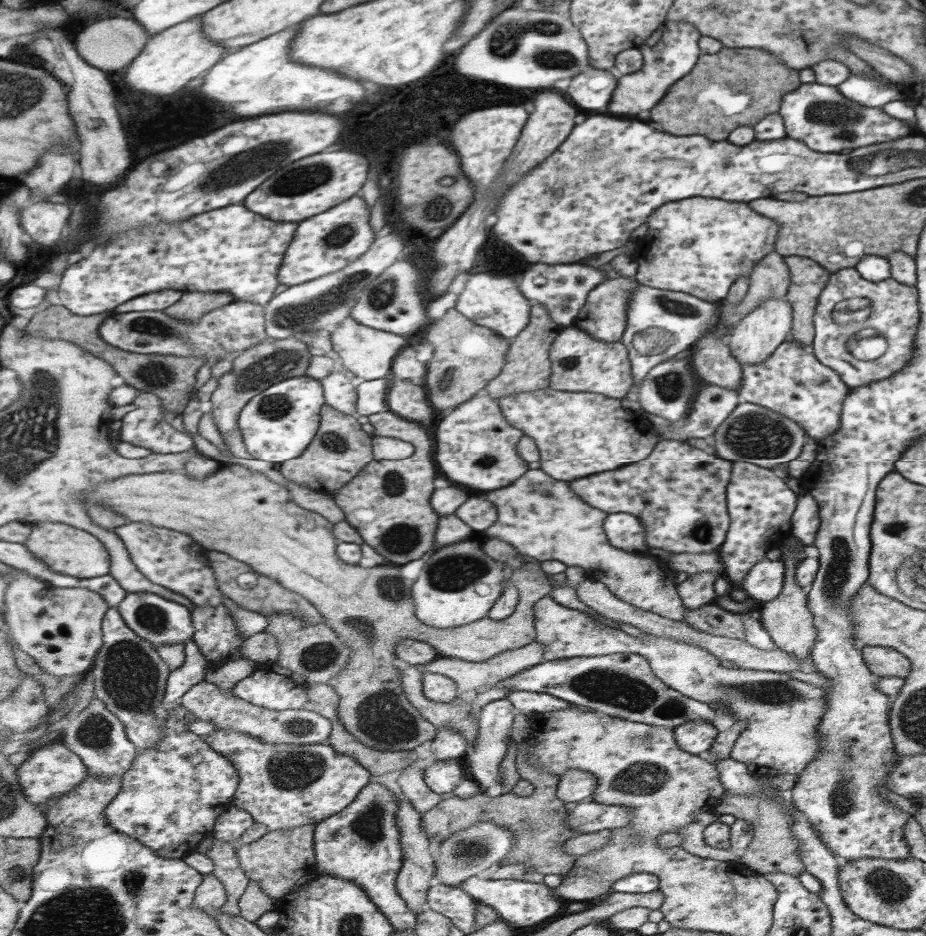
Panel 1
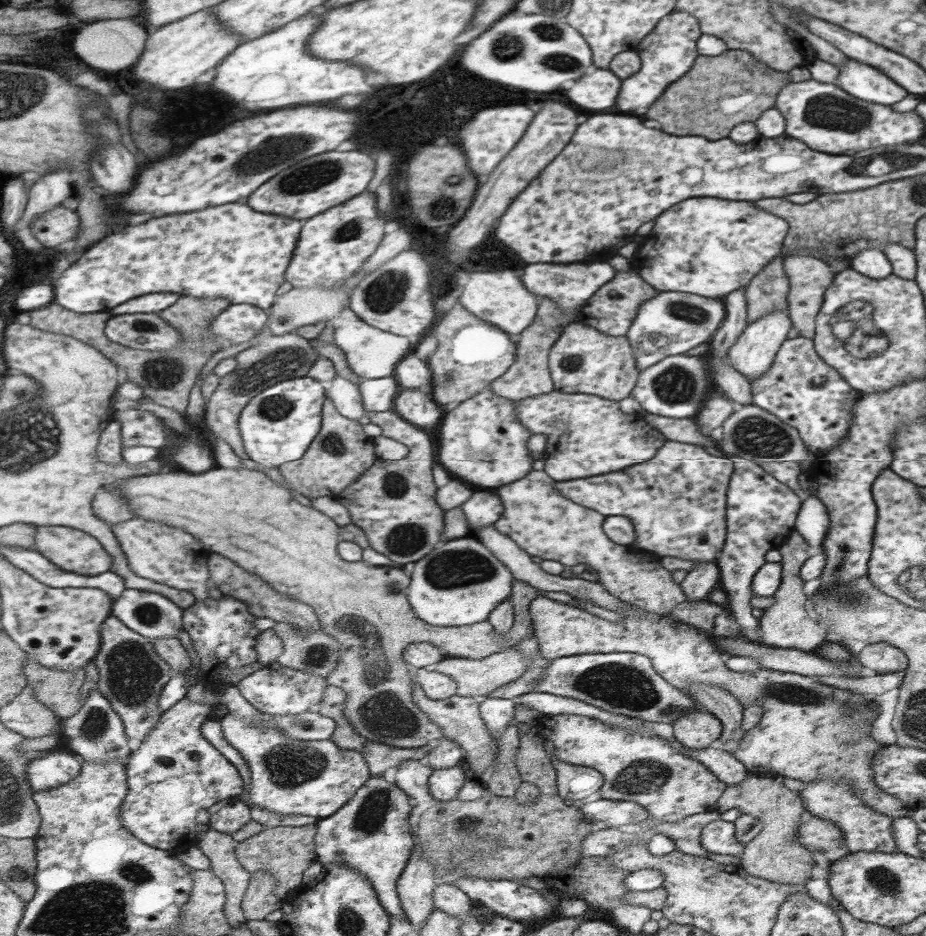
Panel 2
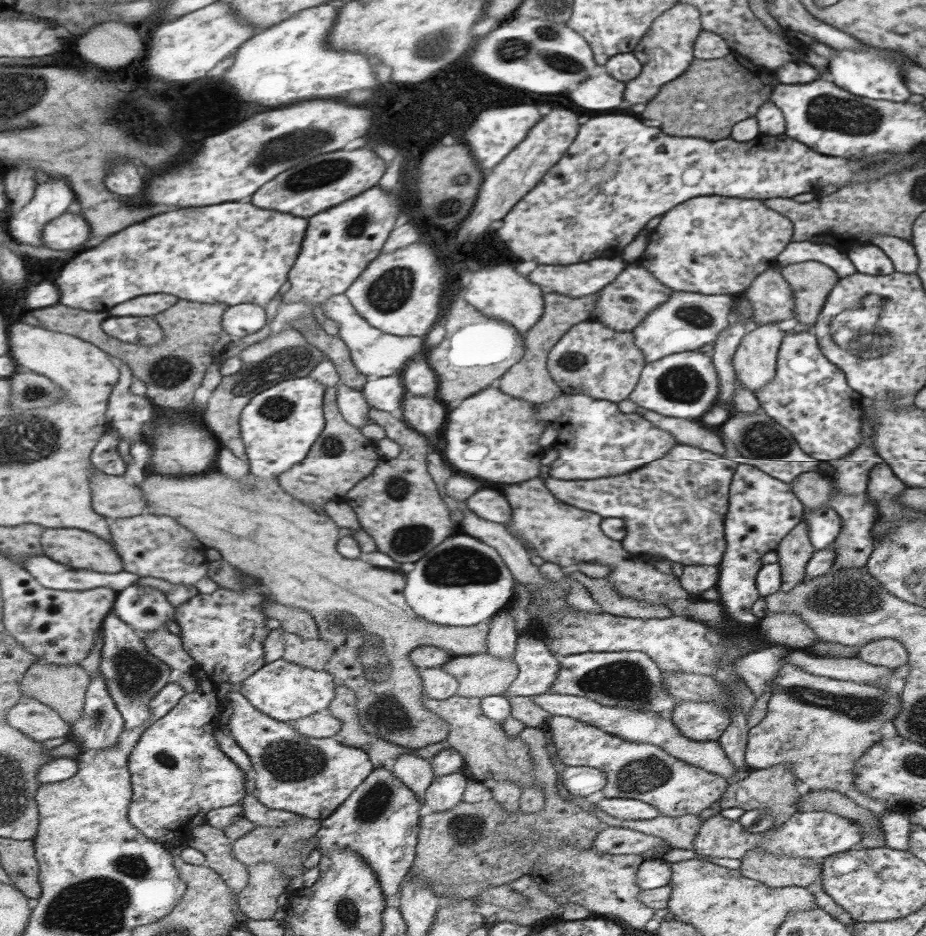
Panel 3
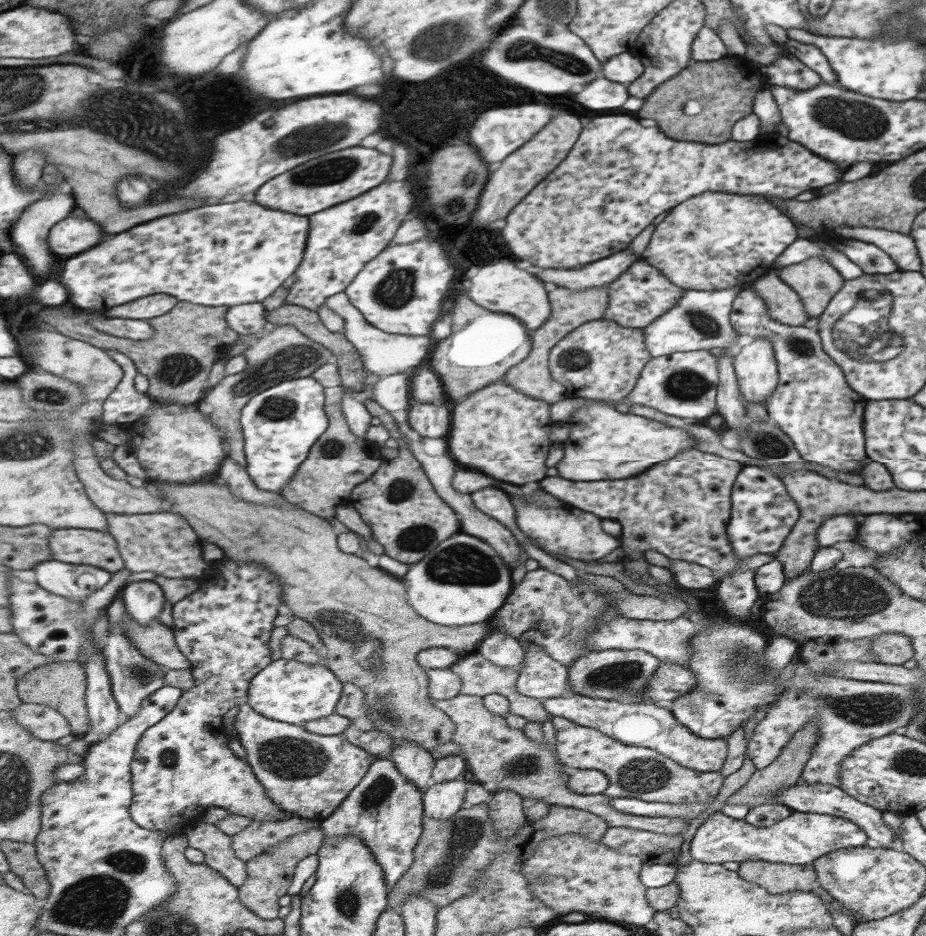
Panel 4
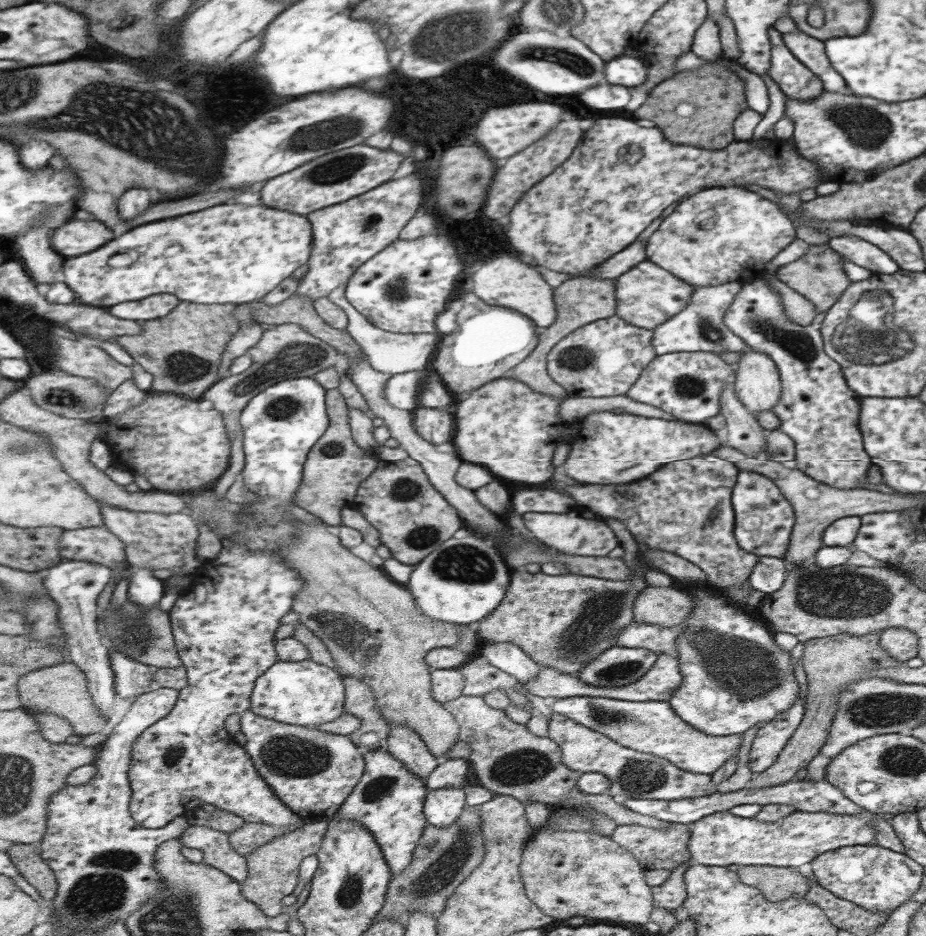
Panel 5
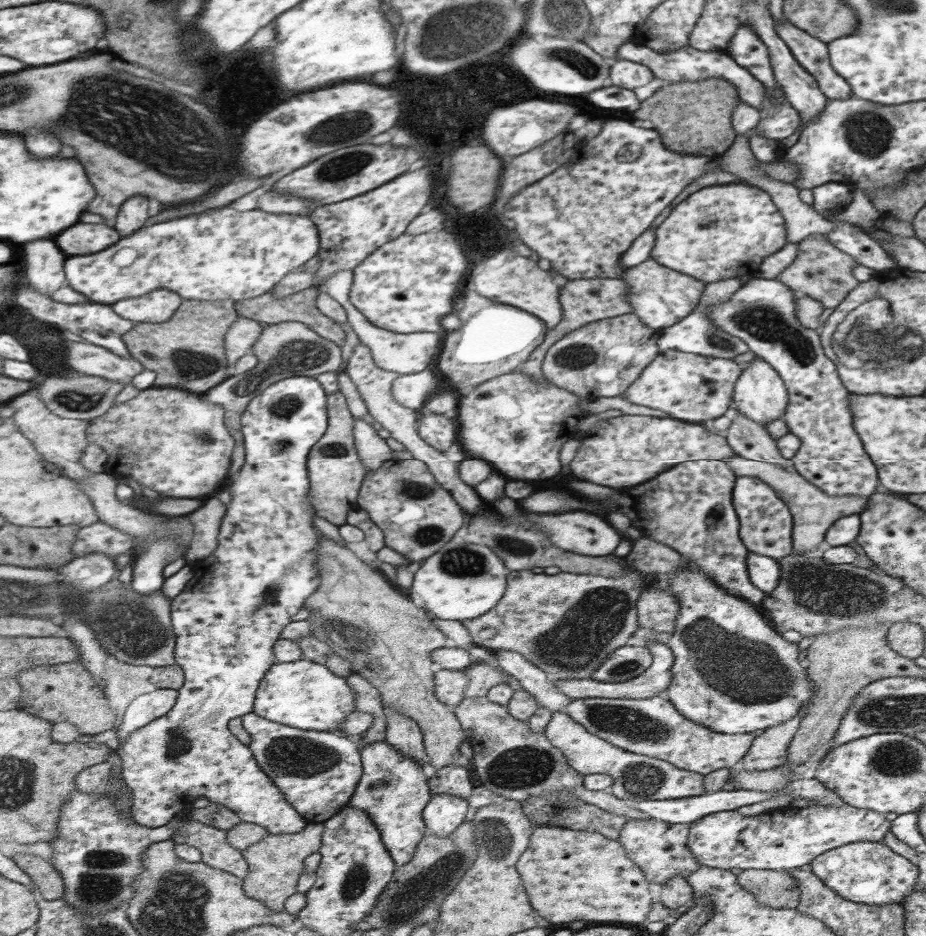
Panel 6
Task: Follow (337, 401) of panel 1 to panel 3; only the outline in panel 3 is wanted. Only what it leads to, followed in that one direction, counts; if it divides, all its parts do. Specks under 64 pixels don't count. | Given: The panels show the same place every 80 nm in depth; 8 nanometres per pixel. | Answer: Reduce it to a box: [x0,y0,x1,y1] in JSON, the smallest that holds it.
[338,381,371,428]

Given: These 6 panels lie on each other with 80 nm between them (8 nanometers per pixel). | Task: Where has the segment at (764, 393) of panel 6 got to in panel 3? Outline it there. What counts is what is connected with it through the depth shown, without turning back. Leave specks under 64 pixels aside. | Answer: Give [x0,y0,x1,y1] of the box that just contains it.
[732,322,785,393]

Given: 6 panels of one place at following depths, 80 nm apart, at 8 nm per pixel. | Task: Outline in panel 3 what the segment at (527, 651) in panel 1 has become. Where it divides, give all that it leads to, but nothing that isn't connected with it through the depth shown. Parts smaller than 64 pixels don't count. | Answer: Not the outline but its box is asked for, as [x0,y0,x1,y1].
[442,653,518,697]

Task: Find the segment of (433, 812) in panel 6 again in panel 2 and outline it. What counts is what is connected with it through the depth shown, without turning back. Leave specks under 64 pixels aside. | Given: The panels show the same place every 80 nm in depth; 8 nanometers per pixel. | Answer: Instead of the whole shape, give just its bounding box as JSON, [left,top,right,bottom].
[429,765,469,802]

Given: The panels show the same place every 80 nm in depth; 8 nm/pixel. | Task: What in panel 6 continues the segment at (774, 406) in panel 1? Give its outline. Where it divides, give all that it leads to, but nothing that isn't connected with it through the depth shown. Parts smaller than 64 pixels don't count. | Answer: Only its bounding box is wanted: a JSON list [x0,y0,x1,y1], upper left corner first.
[708,278,879,496]

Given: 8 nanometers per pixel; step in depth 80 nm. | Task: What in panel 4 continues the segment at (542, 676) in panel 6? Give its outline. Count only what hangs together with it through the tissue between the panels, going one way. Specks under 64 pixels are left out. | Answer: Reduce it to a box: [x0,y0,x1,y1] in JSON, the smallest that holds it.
[475,630,524,673]

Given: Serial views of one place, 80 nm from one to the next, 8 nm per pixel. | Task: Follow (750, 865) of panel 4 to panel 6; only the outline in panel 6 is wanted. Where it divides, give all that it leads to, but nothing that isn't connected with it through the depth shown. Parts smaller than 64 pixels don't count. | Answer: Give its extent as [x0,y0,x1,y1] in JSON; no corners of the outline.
[737,870,799,908]

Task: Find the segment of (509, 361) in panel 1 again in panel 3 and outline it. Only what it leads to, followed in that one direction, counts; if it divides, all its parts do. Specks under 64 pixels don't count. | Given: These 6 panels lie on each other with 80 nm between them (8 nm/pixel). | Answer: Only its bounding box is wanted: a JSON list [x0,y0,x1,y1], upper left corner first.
[497,293,597,403]

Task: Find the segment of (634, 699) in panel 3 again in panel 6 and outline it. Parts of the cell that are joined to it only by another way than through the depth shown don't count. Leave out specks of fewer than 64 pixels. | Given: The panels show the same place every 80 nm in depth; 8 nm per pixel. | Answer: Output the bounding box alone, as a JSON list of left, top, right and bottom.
[589,643,651,682]

